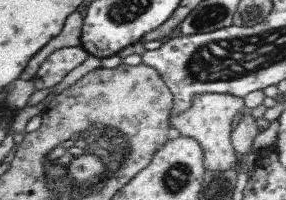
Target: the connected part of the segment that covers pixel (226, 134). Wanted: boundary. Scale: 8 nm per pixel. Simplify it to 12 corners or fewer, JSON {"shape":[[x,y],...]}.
{"shape":[[194,95],[170,116],[173,132],[196,139],[205,169],[228,171],[240,159],[232,121],[243,98]]}

